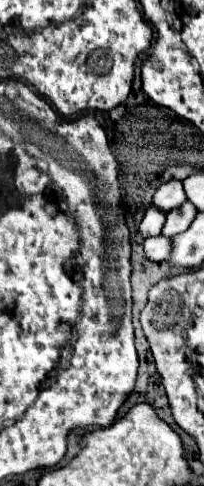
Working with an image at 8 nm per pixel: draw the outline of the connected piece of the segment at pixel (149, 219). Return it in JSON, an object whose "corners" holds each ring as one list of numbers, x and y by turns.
{"corners":[[150,205,150,207,146,209,146,215,144,215,142,223,140,223,140,233,142,233,144,237,160,235,164,221,166,221,164,211,162,211,162,209,156,209,156,205]]}

